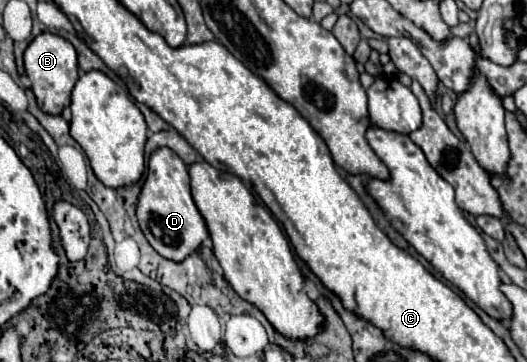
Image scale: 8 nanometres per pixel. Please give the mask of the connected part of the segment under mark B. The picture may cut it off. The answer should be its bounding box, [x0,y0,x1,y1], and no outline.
[24,31,78,115]

